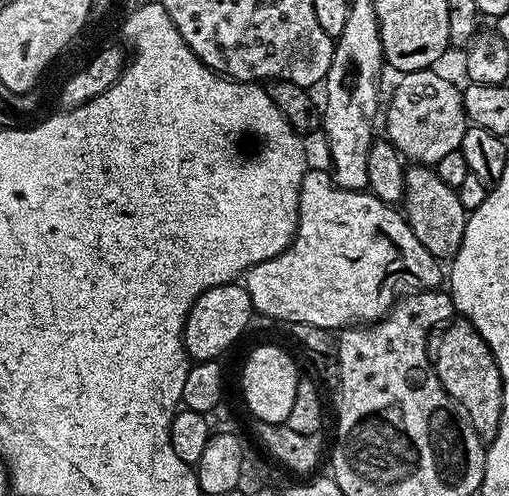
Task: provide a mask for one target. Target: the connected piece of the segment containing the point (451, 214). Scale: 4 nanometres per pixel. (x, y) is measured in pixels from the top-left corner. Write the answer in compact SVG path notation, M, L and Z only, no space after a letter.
M413 163L405 171L405 195L403 198L404 216L409 222L411 231L415 231L415 239L431 251L431 255L442 263L452 262L453 256L463 243L463 231L467 220L467 211L463 203L459 203L457 190L447 187L443 179L439 179L436 168Z

